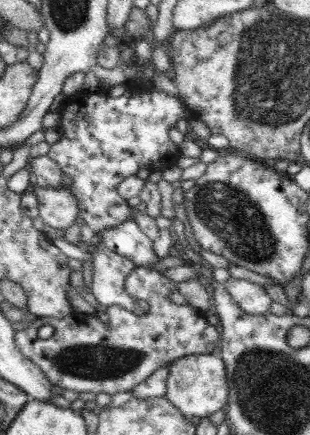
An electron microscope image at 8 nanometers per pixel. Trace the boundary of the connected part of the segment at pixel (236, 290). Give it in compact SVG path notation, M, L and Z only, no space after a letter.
M229 277L223 282L225 290L235 304L245 312L252 315L267 315L270 312L271 296L265 292L262 286L249 282L249 280Z

